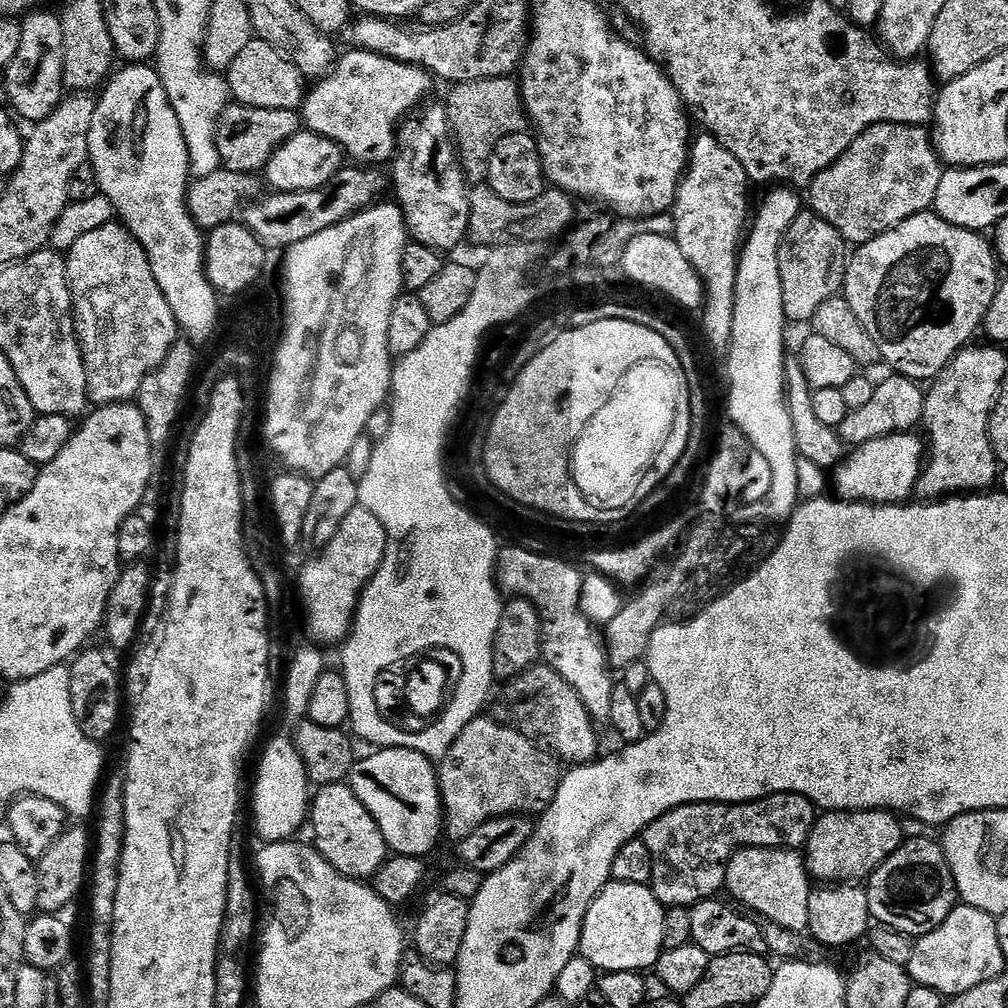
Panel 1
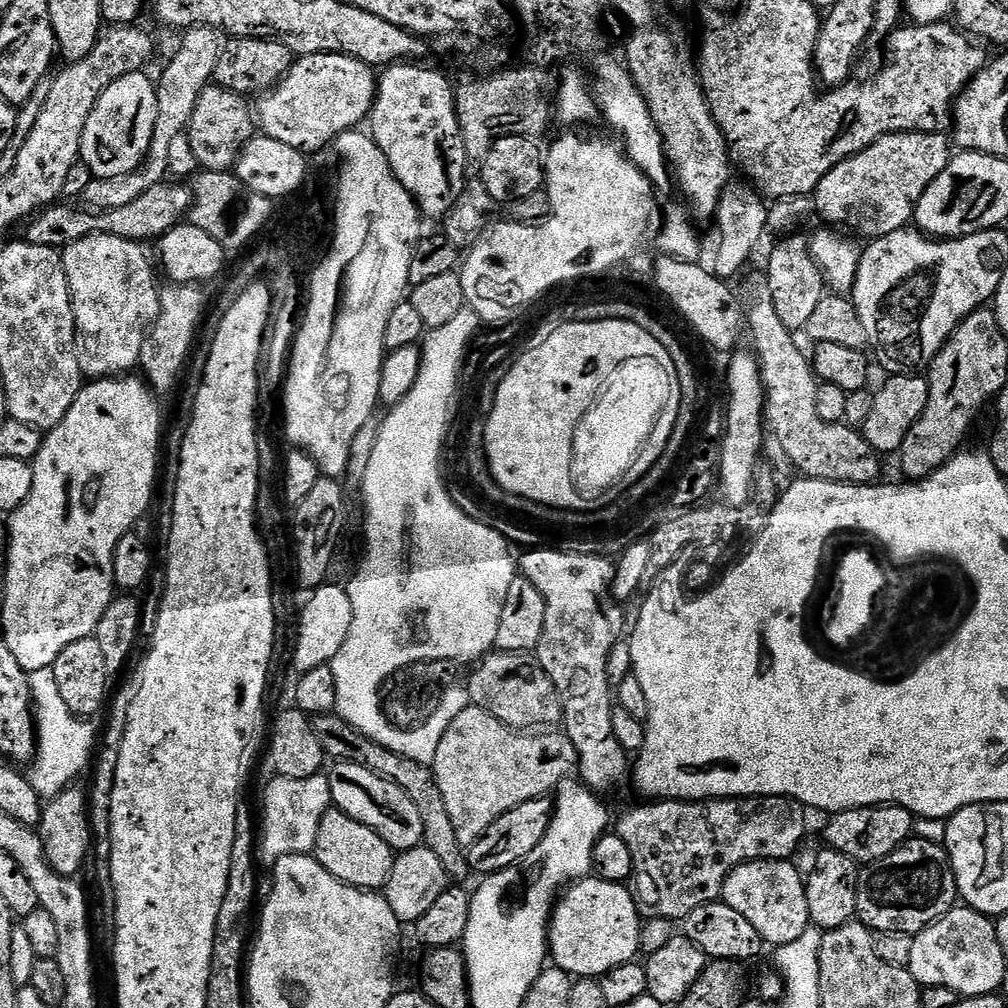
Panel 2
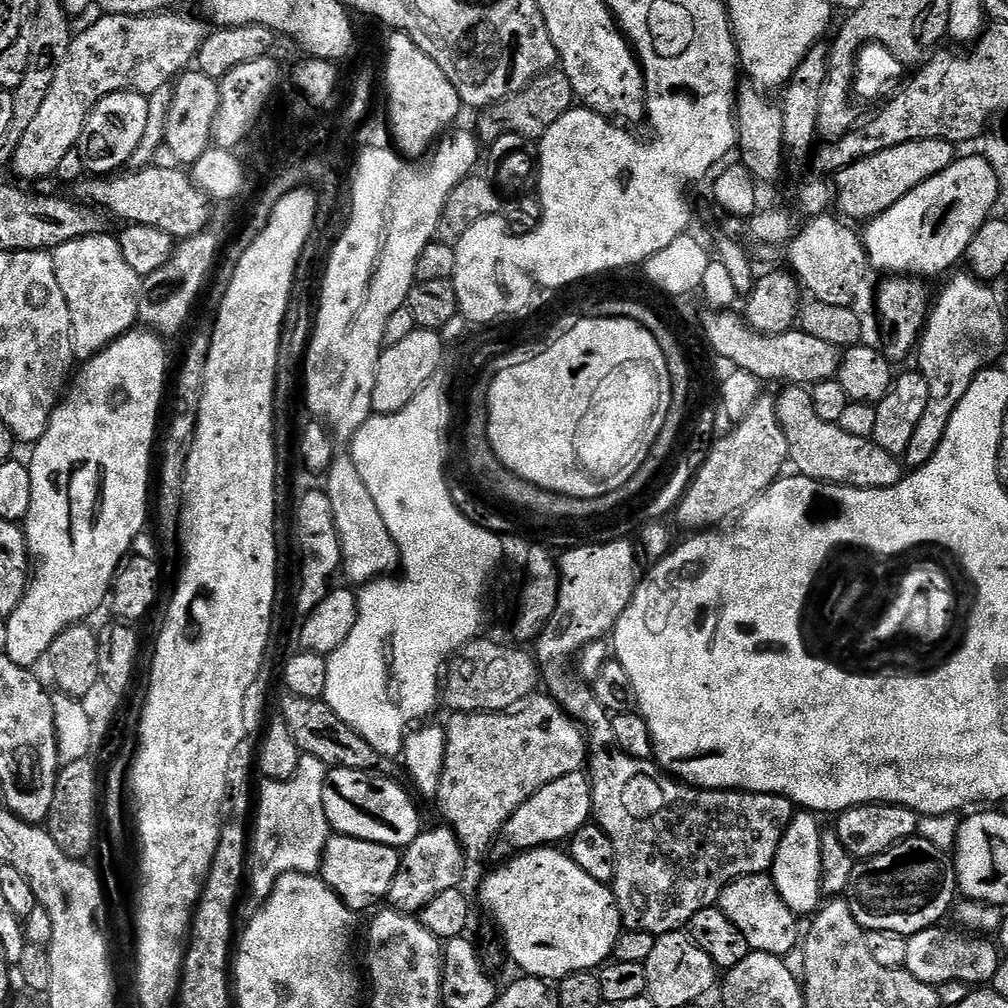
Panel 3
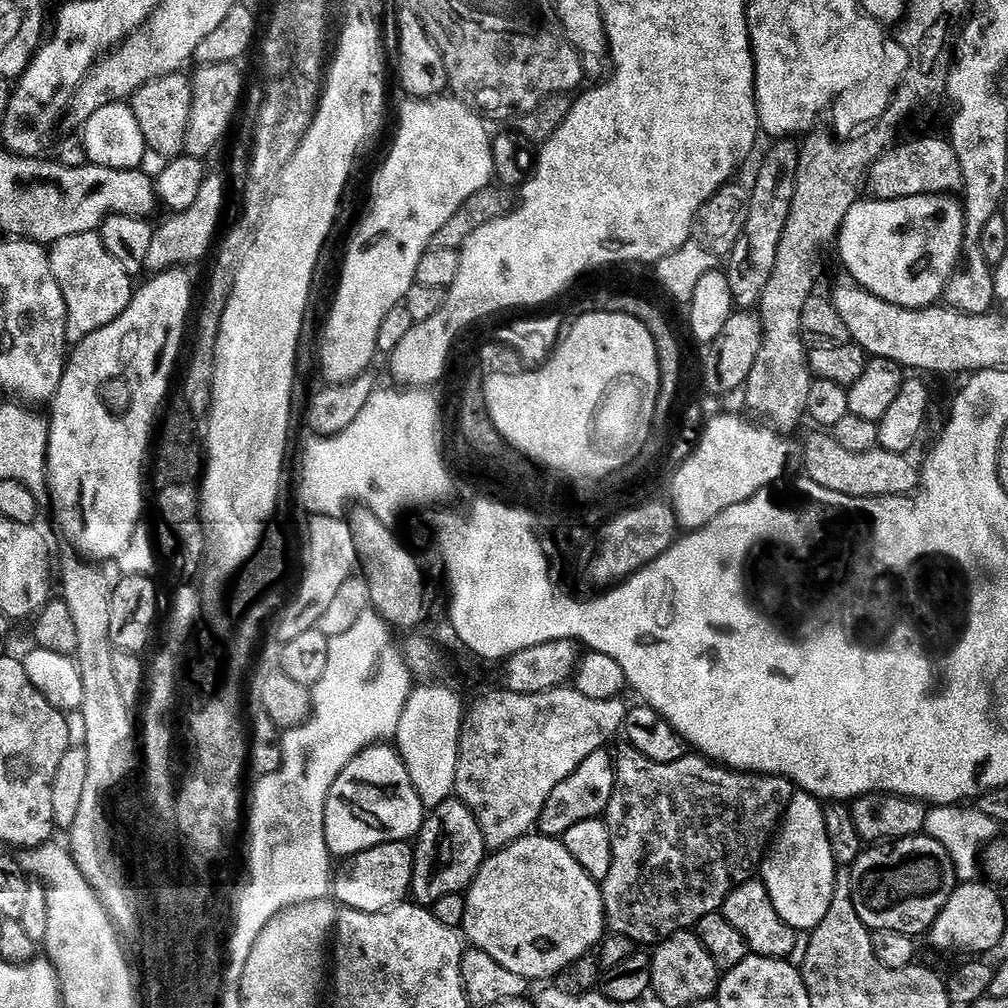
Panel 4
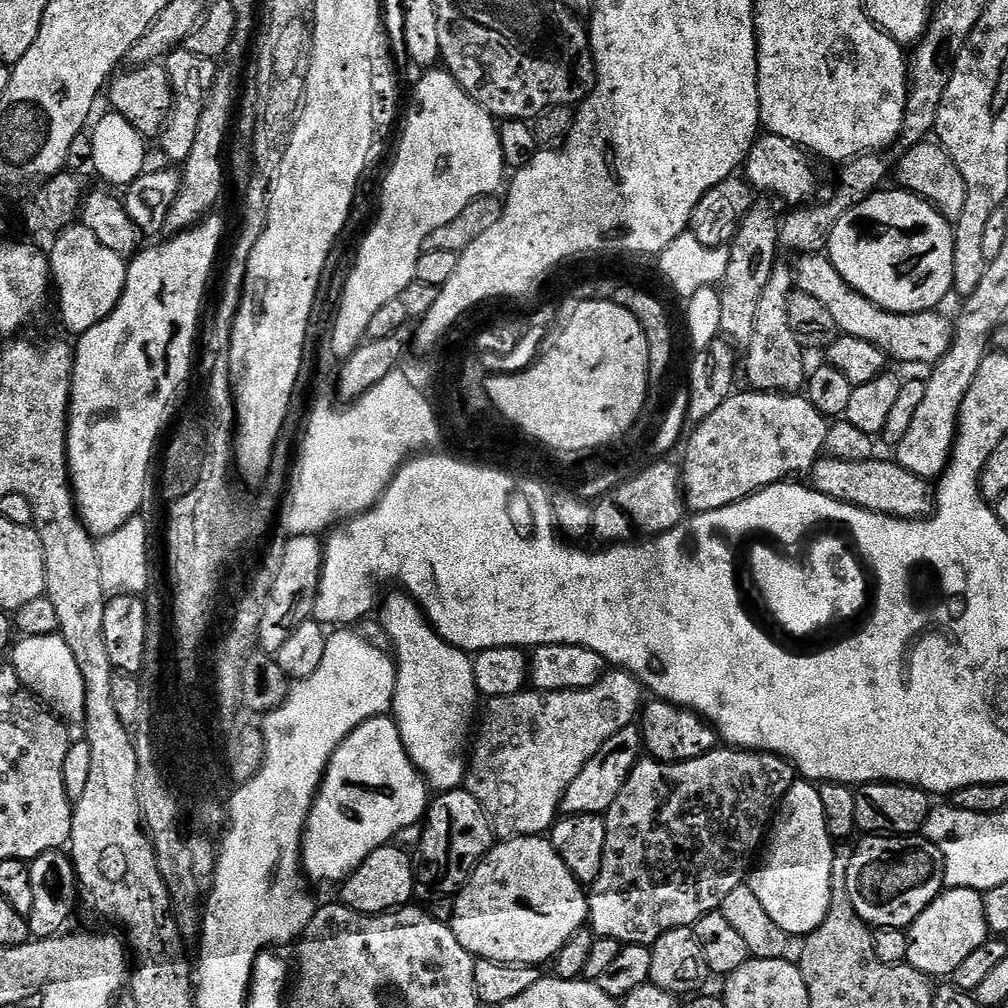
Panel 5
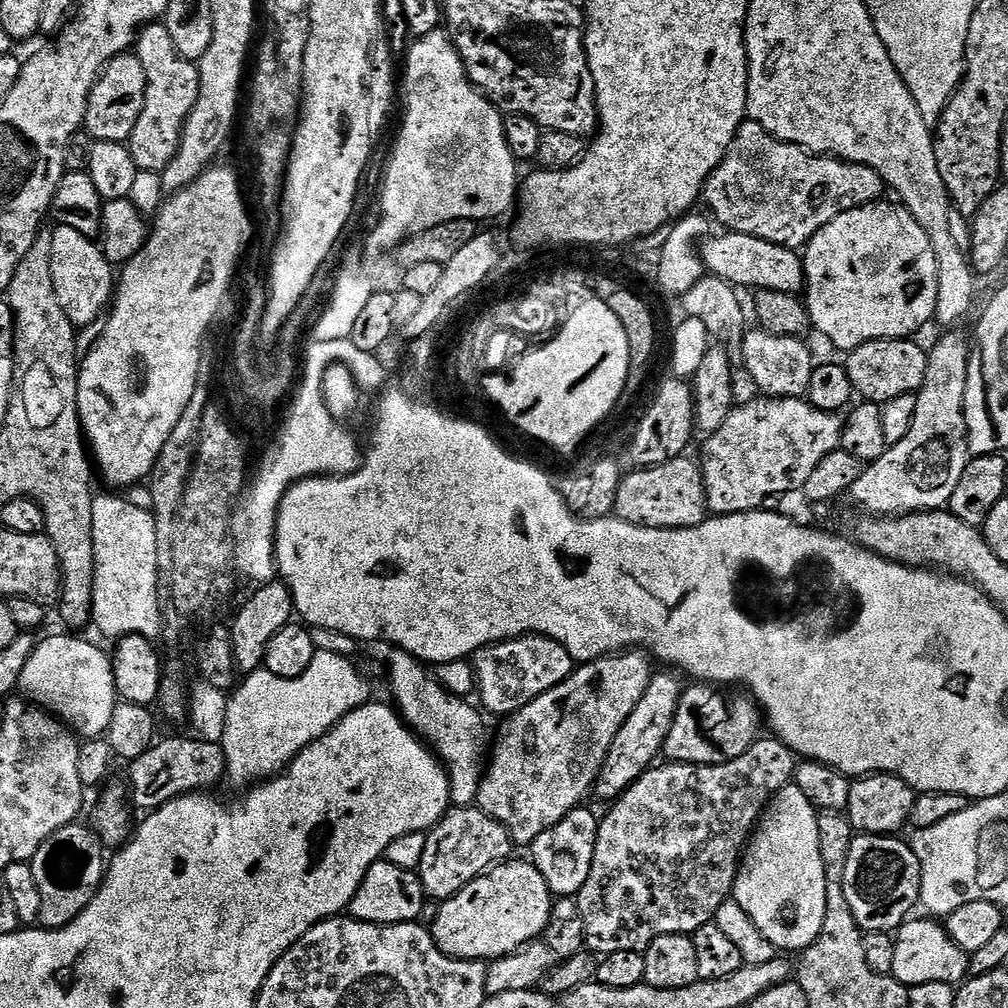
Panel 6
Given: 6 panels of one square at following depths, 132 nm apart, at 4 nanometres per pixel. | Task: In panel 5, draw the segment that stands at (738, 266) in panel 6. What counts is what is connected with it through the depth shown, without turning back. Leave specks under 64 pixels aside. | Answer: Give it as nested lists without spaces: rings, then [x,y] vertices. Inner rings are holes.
[[[824,254],[803,255],[794,267],[794,284],[799,291],[805,292],[810,298],[816,298],[830,312],[830,318],[840,327],[841,333],[845,336],[862,338],[862,342],[870,342],[878,346],[885,354],[885,357],[901,360],[904,364],[925,364],[931,366],[938,363],[950,350],[952,345],[952,333],[954,324],[951,319],[947,320],[944,316],[939,316],[939,311],[920,312],[917,314],[895,314],[885,312],[884,309],[869,304],[867,300],[859,297],[853,292],[852,288],[840,277],[831,260]]]

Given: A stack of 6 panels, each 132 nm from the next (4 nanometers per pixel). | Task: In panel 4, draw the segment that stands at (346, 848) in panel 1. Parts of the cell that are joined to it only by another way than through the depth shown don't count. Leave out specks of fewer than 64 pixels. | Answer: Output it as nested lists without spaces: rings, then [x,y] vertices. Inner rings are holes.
[[[399,840],[362,850],[357,856],[347,857],[335,869],[332,892],[337,905],[366,914],[378,914],[397,908],[409,899],[412,890],[414,848],[411,843]]]

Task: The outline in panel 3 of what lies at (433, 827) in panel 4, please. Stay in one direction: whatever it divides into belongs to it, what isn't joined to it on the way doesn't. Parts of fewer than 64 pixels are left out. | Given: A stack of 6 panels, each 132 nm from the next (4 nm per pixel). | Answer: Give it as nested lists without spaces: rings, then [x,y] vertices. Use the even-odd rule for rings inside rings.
[[[439,826],[421,831],[414,842],[410,842],[407,848],[403,849],[400,857],[400,869],[394,874],[394,882],[390,882],[390,890],[386,897],[391,911],[419,914],[423,908],[438,894],[445,890],[461,887],[460,879],[464,876],[464,864],[466,857],[458,838],[452,833],[451,828]]]

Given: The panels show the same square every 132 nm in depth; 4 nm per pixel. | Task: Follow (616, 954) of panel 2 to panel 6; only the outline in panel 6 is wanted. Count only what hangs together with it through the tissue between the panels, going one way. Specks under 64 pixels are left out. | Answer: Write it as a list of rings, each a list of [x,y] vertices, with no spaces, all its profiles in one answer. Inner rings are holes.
[[[509,858],[489,868],[457,896],[440,904],[438,922],[430,925],[430,931],[436,945],[447,956],[491,962],[547,933],[554,915],[552,891],[535,864],[516,859]]]

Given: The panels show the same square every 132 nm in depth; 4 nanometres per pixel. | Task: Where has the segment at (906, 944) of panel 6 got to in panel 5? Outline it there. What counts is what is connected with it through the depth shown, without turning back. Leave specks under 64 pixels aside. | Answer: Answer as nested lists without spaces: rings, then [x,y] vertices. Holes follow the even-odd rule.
[[[947,887],[907,929],[909,968],[929,978],[951,978],[971,951],[978,950],[990,938],[985,918],[984,897],[969,888]]]

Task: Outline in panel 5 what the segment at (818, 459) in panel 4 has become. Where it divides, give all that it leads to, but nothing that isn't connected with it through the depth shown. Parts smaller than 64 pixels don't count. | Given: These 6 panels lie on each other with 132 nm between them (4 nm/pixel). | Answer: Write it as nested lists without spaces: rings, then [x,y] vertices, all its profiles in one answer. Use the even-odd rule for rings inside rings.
[[[821,458],[816,461],[810,473],[811,487],[830,499],[841,504],[849,504],[866,512],[875,512],[881,516],[891,516],[901,520],[924,518],[933,511],[934,504],[920,491],[926,488],[925,481],[910,474],[895,462],[887,464],[884,460],[873,458],[863,460],[861,464],[847,463],[845,460]]]

